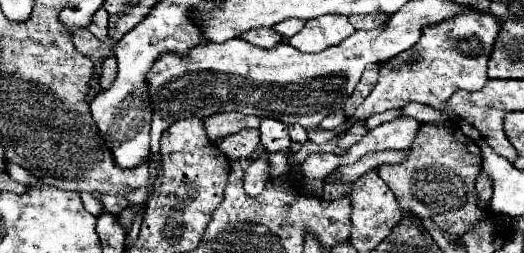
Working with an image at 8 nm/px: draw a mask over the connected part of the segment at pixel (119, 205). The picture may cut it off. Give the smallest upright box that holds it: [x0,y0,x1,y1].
[94,194,128,214]

